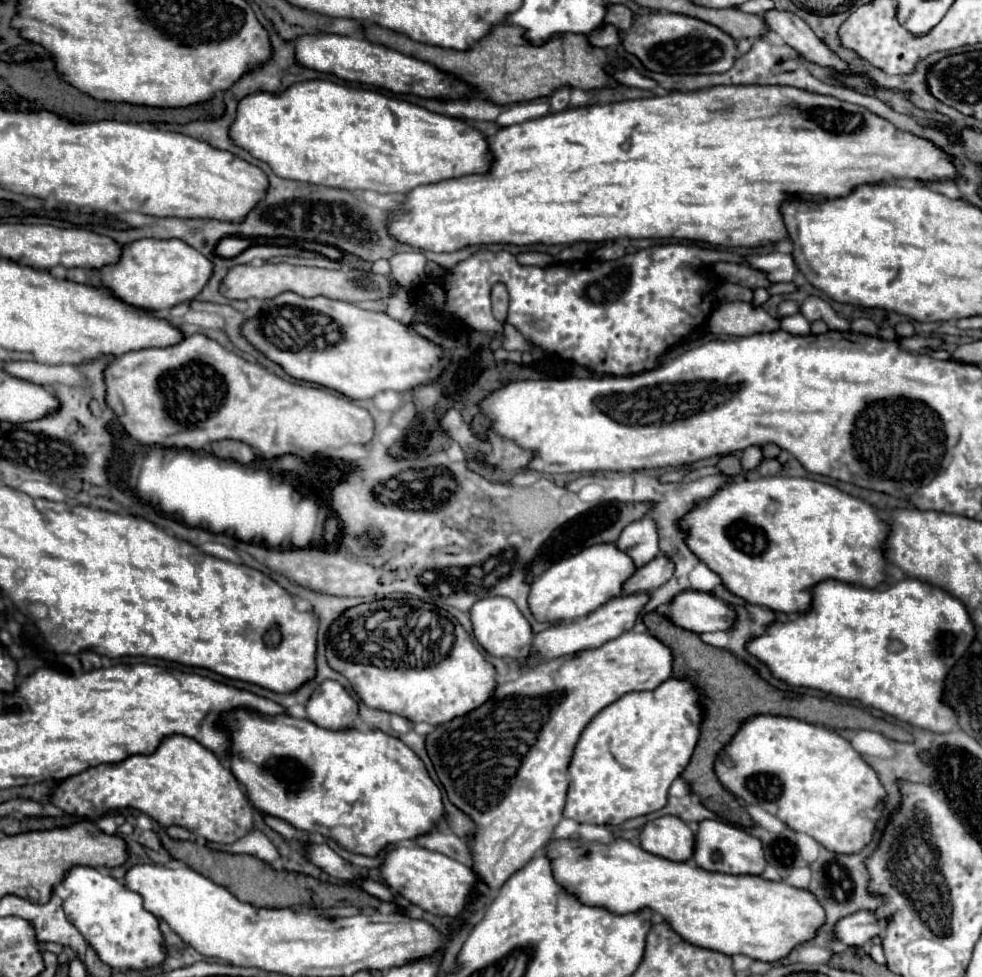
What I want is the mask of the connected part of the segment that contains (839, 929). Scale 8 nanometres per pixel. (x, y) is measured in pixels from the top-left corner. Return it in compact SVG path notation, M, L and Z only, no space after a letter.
M863 910L839 920L839 924L835 926L835 938L843 944L861 948L863 944L871 942L875 936L883 936L885 928L887 928L887 918L877 918L875 912Z

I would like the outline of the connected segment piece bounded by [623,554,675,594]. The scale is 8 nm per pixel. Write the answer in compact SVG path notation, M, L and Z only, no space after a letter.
M659 554L659 556L655 556L655 560L651 560L651 564L645 564L643 568L639 568L639 572L631 580L625 582L623 594L655 590L673 576L673 570L675 570L673 560L669 556Z

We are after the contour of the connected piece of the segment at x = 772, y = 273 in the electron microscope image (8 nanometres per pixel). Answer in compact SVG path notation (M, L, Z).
M771 252L765 256L747 256L747 264L765 272L771 282L791 282L799 272L793 256L781 252Z

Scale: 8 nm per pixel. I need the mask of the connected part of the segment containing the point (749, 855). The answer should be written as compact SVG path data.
M721 820L699 822L695 840L697 840L697 846L695 846L693 860L697 866L701 866L705 870L723 872L723 874L761 874L767 866L761 840L751 836L743 828L731 826L727 822L721 822Z

